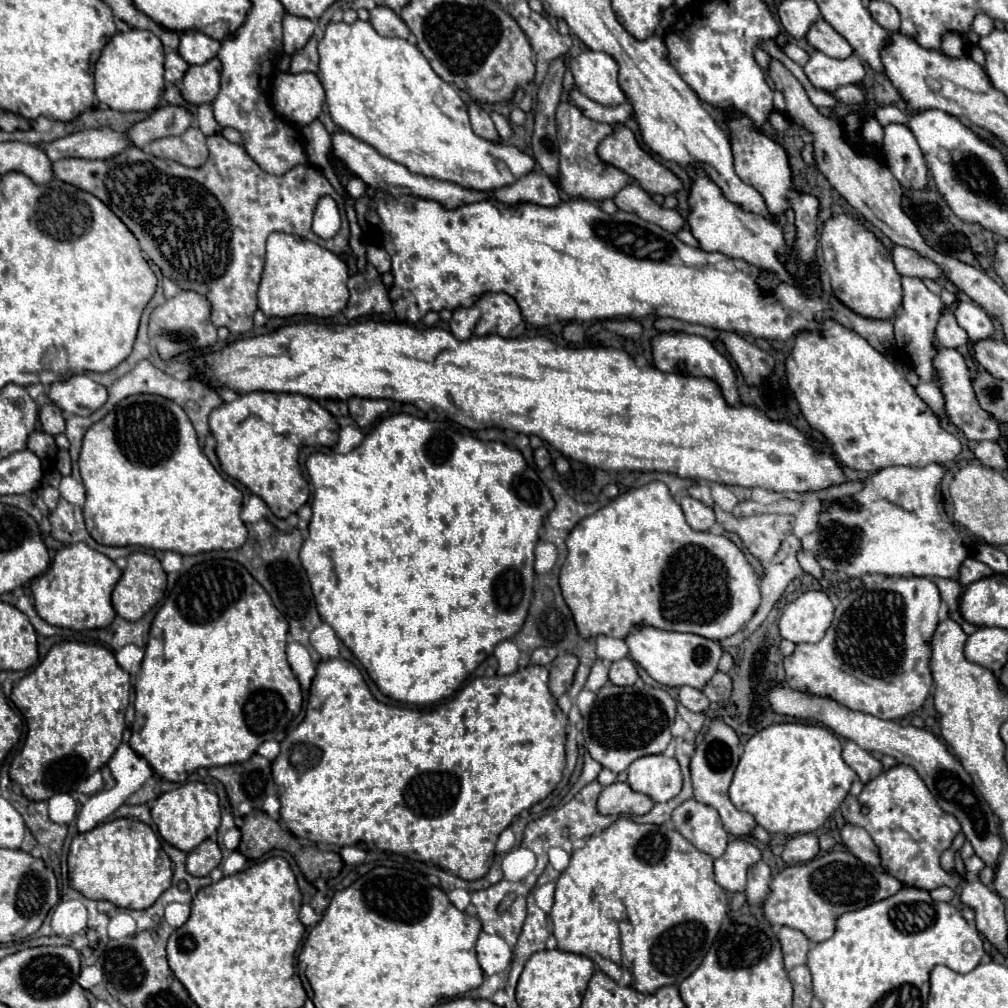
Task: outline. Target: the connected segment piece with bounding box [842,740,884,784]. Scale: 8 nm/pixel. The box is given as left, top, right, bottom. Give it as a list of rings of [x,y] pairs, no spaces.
[[[852,740],[846,742],[844,752],[842,752],[842,758],[844,758],[844,762],[858,774],[858,778],[860,778],[864,784],[870,782],[872,778],[876,778],[876,776],[884,770],[884,766],[882,766],[880,760],[876,760],[870,752],[862,750],[862,748],[860,748],[858,744],[854,744]]]

